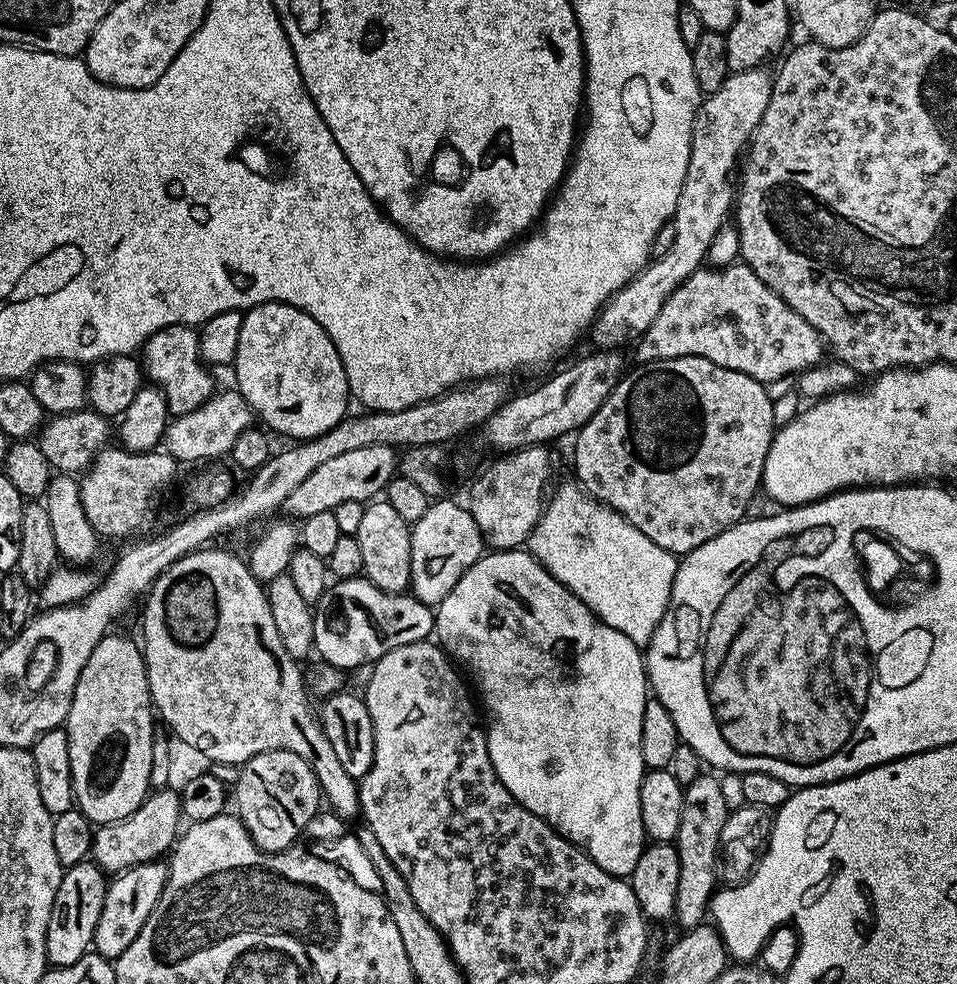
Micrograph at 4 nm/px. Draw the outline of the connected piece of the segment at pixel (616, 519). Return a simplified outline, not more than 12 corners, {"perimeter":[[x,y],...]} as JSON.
{"perimeter":[[579,483],[527,551],[644,646],[678,558]]}

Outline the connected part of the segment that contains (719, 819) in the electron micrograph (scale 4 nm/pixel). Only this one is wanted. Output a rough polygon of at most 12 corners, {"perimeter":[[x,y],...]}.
{"perimeter":[[719,779],[685,787],[674,841],[681,867],[674,920],[709,915],[730,811]]}

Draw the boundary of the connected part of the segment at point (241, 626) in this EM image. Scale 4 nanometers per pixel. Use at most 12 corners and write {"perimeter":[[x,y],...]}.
{"perimeter":[[205,546],[152,583],[142,651],[171,735],[272,748],[360,816],[265,585]]}

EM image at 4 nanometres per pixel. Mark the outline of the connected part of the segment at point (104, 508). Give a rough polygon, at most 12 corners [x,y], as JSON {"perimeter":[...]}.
{"perimeter":[[106,446],[79,479],[100,538],[128,536],[176,480],[167,450]]}

